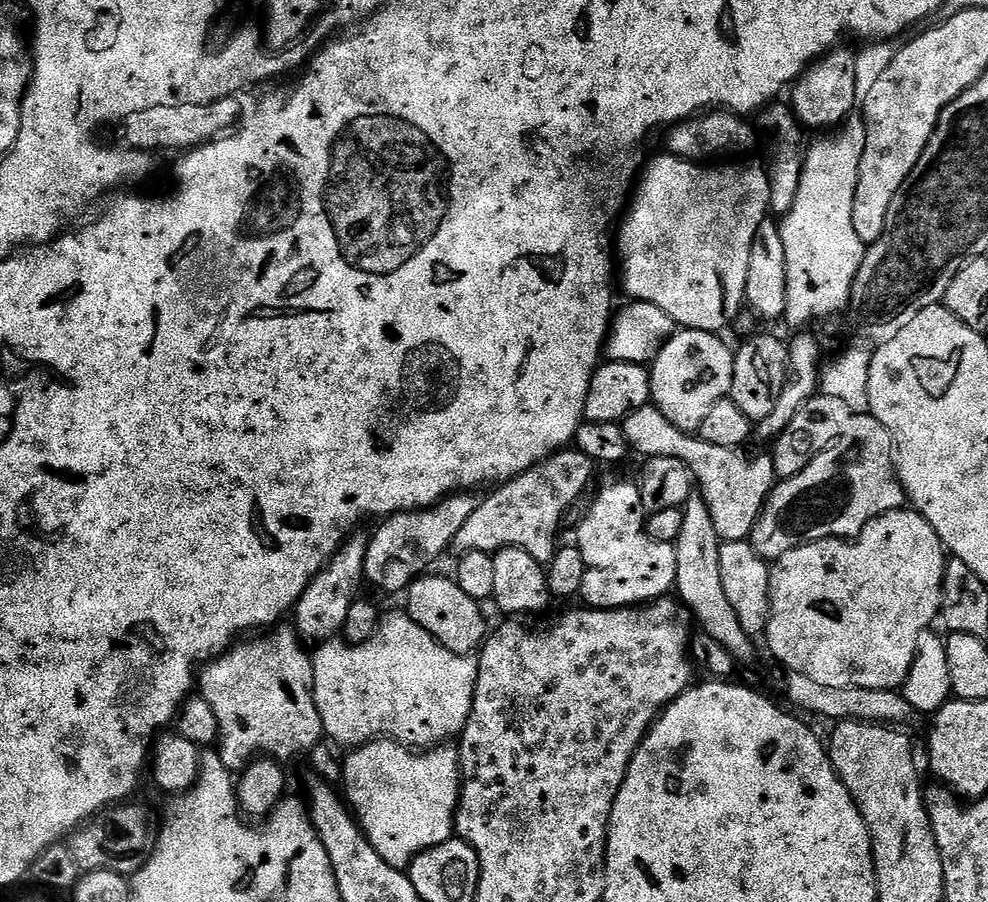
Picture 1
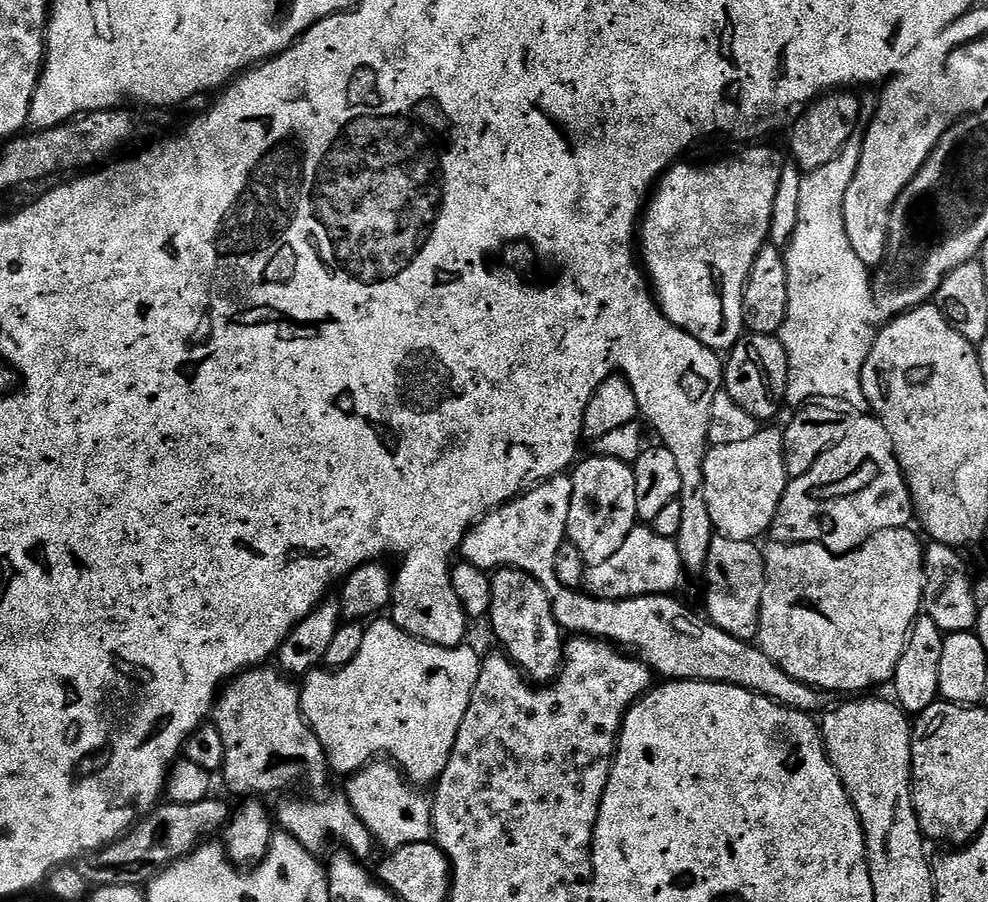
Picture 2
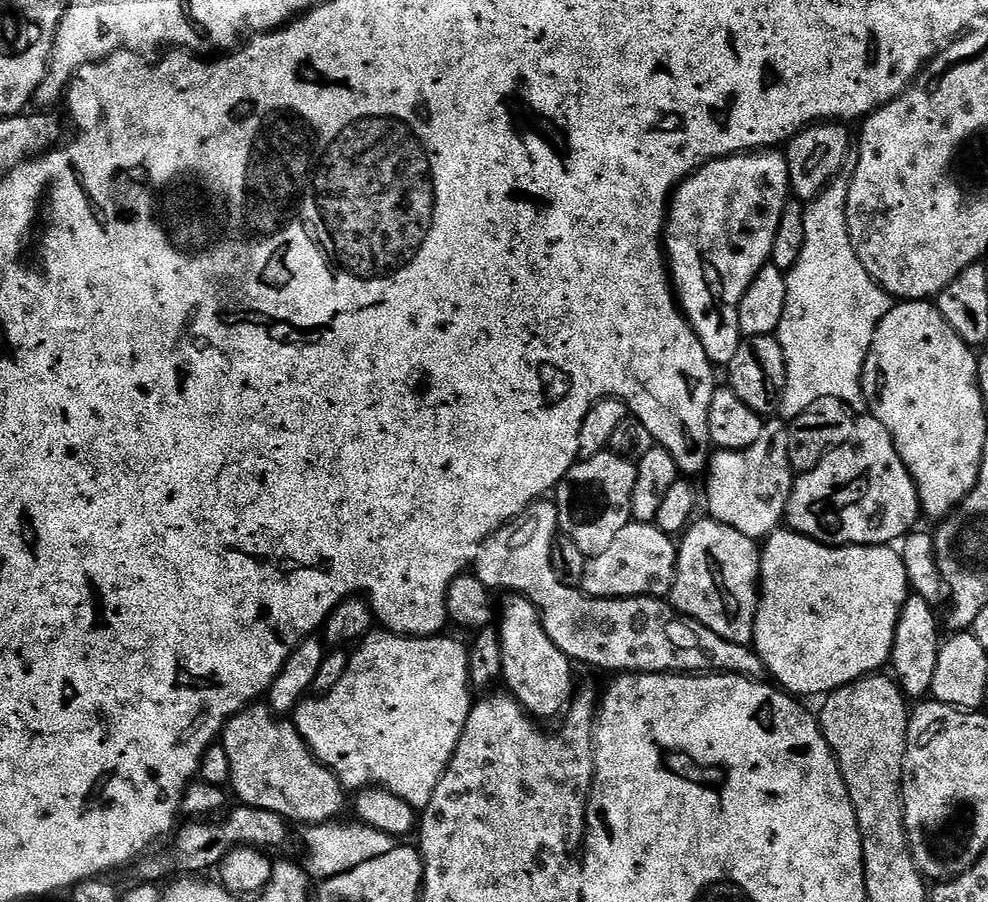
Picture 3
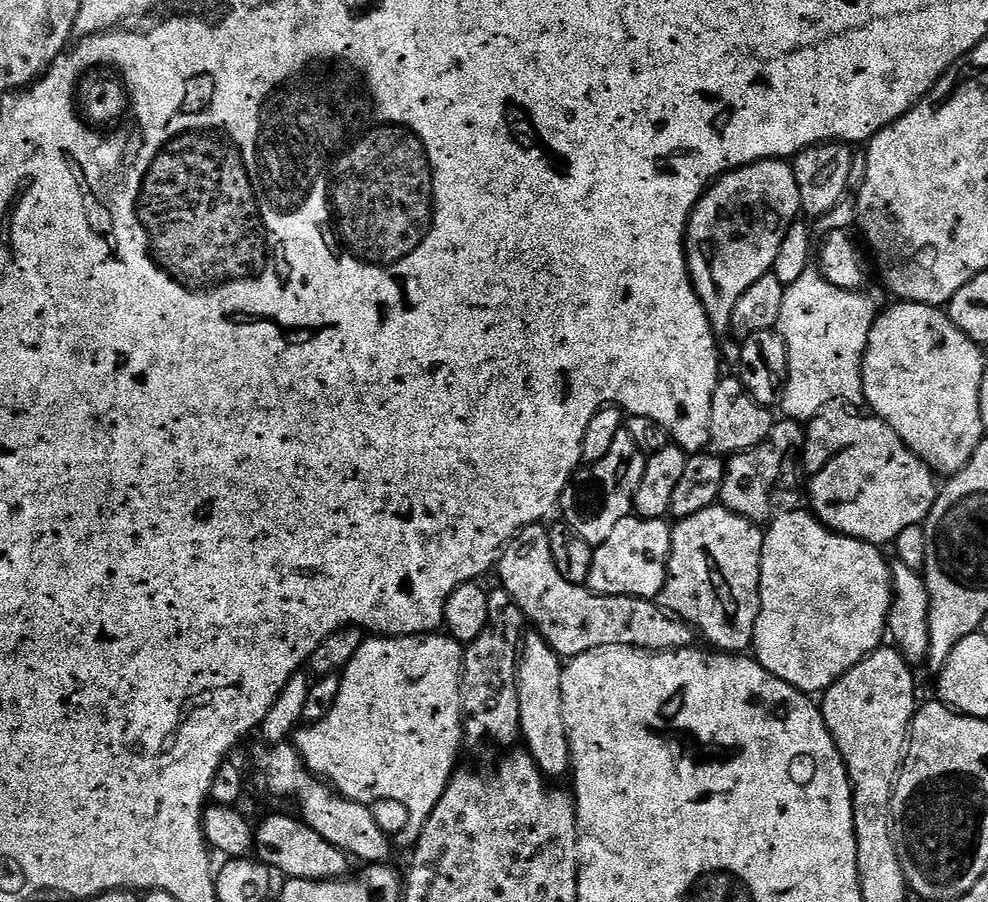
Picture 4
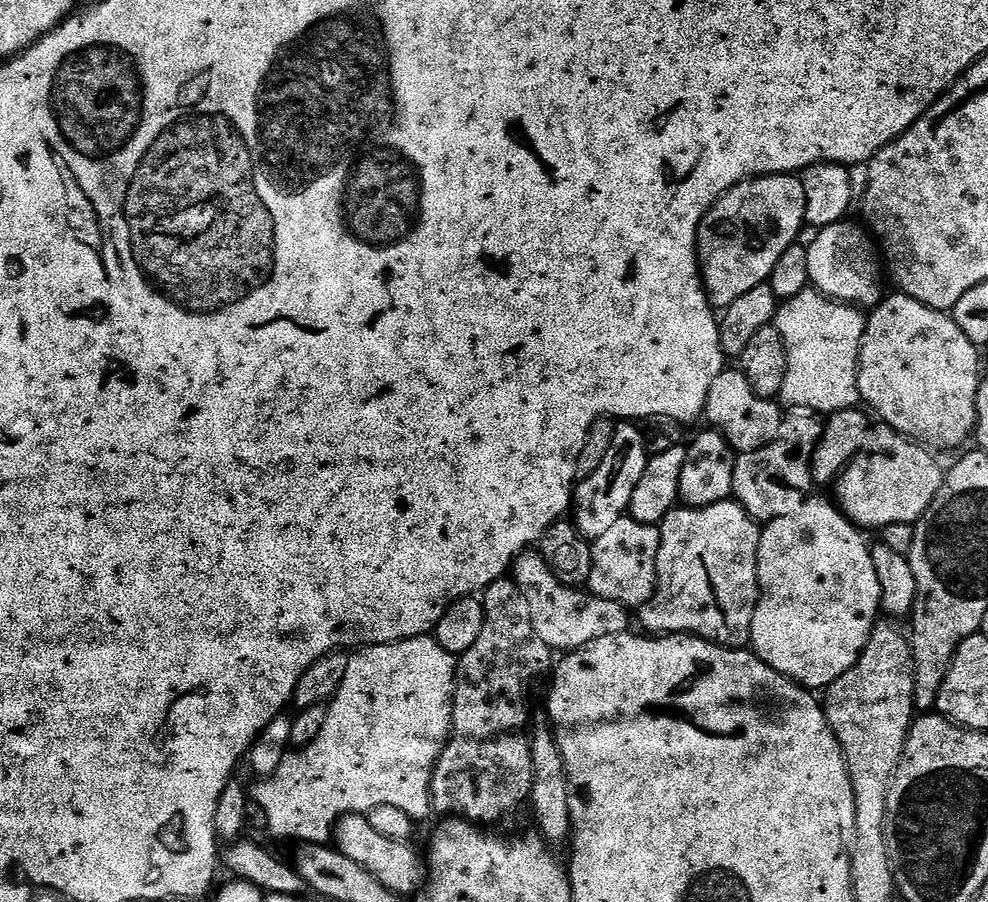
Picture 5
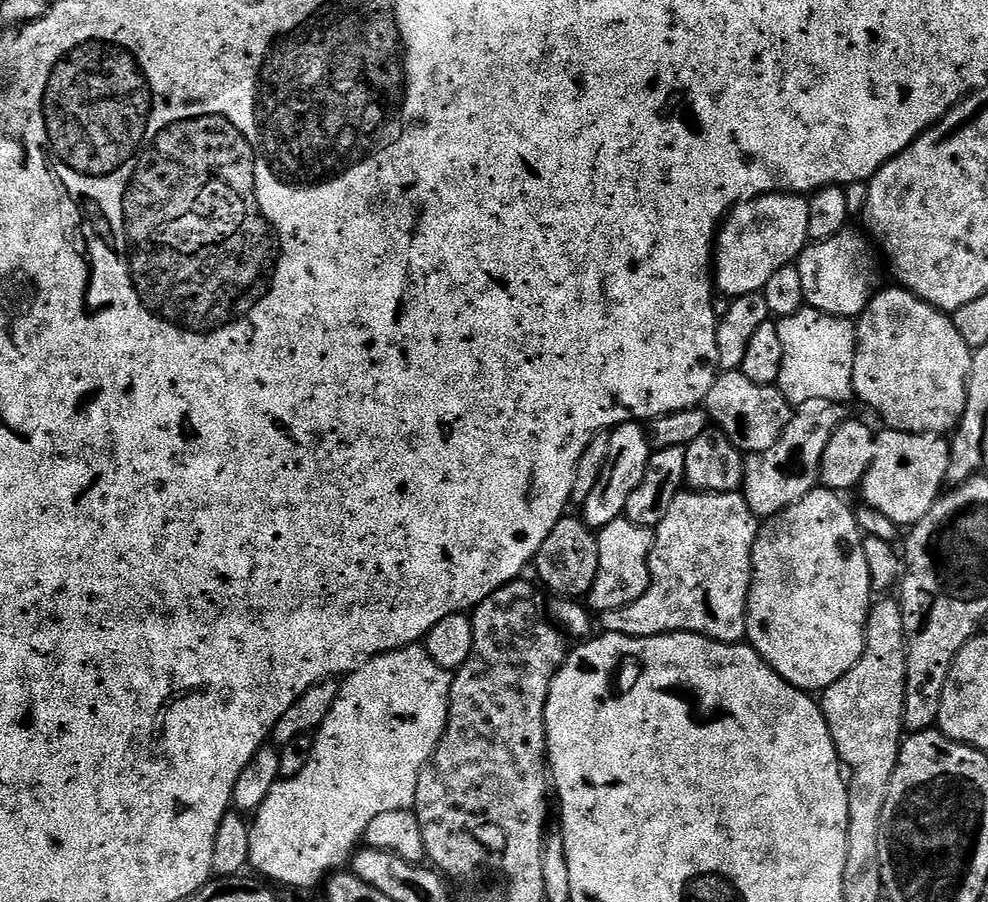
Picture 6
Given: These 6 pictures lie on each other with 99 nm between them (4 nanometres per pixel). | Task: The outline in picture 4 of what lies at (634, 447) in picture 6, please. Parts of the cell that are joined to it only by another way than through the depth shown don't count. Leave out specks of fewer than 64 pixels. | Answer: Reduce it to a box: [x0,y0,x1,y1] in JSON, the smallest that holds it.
[558,450,645,546]

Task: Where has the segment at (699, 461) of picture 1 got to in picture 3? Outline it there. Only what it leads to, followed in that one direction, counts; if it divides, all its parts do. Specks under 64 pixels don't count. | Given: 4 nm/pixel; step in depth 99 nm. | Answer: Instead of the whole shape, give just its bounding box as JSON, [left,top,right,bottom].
[706,419,794,542]

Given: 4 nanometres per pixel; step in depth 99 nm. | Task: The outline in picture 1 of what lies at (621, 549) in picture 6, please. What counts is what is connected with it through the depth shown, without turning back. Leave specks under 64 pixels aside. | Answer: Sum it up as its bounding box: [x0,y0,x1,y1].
[578,534,676,610]

